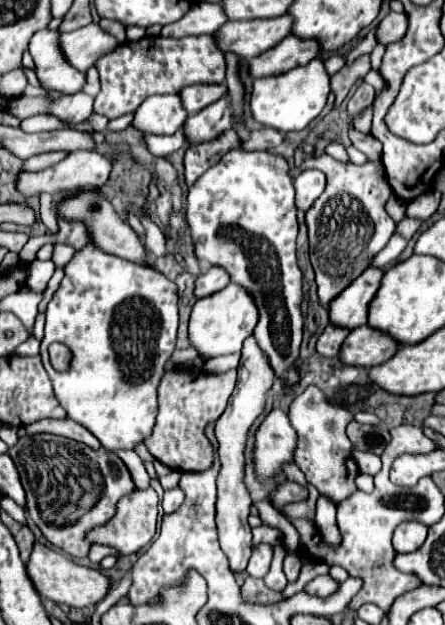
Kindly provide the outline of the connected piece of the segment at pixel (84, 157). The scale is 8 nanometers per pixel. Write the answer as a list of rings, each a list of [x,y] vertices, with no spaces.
[[[74,151],[68,153],[66,159],[56,163],[54,167],[34,171],[34,173],[22,173],[18,181],[18,191],[24,193],[24,197],[40,195],[42,191],[56,193],[56,191],[66,191],[72,187],[102,187],[108,181],[108,175],[112,171],[112,165],[116,161],[116,153],[98,153],[98,151]]]

